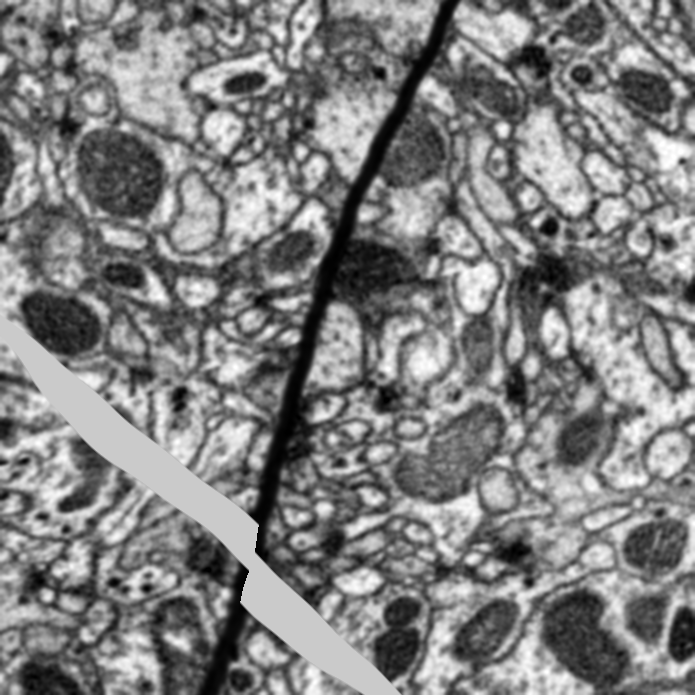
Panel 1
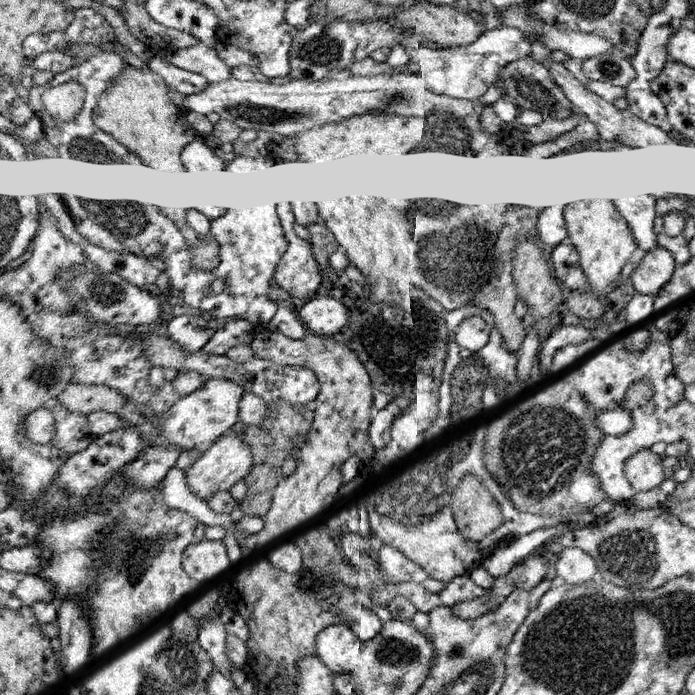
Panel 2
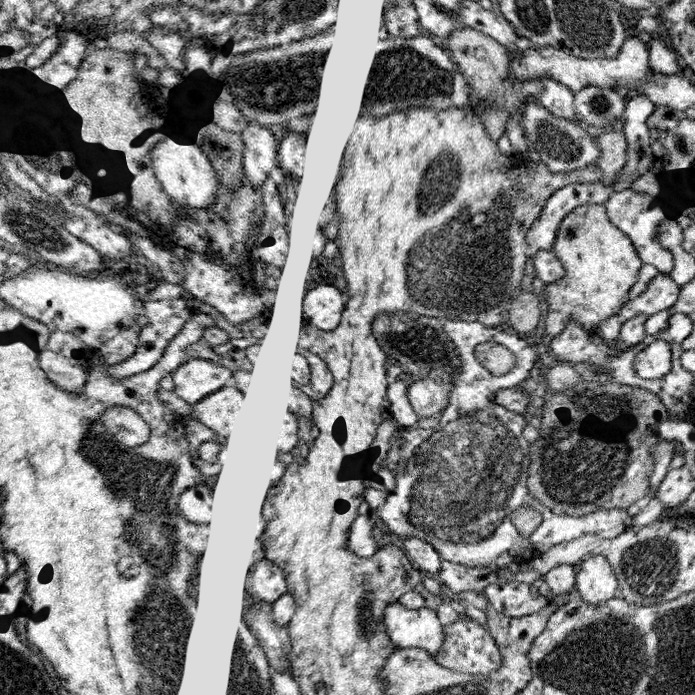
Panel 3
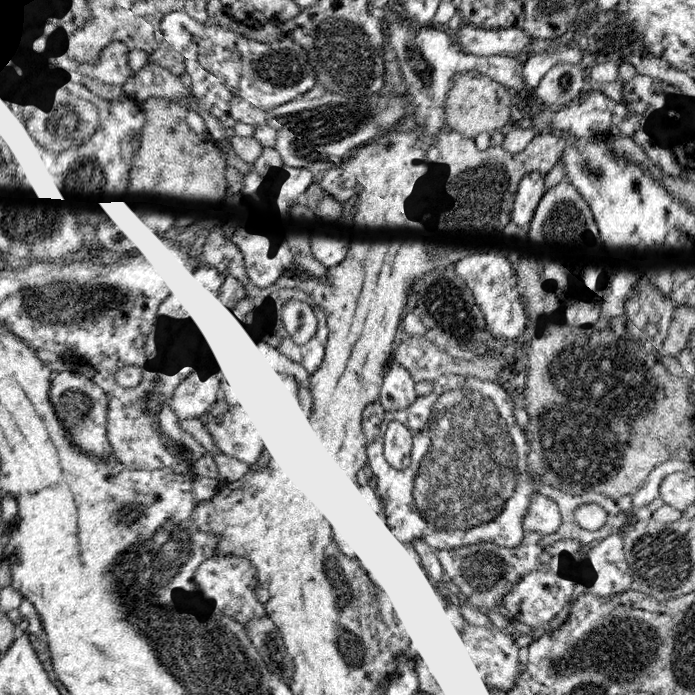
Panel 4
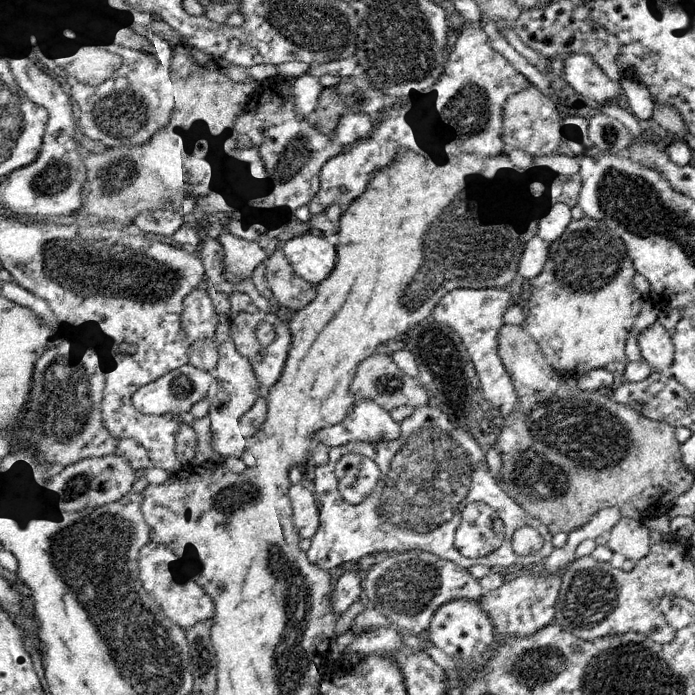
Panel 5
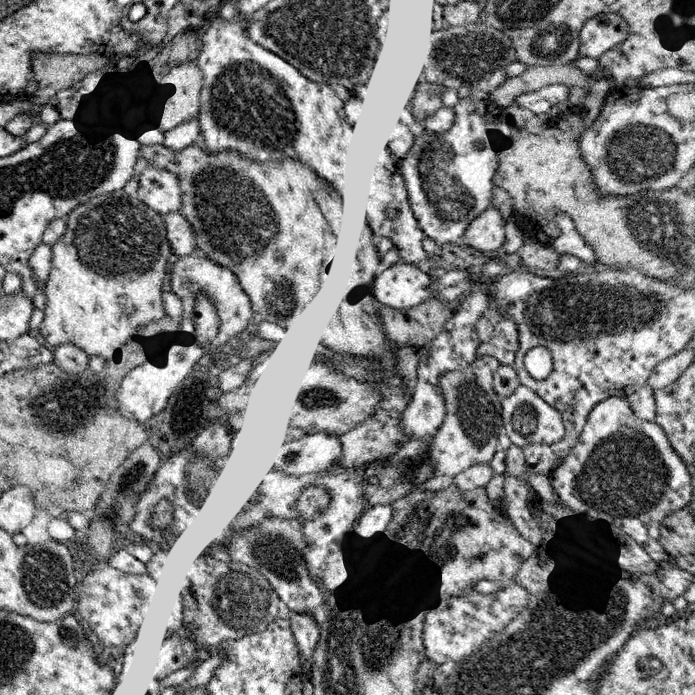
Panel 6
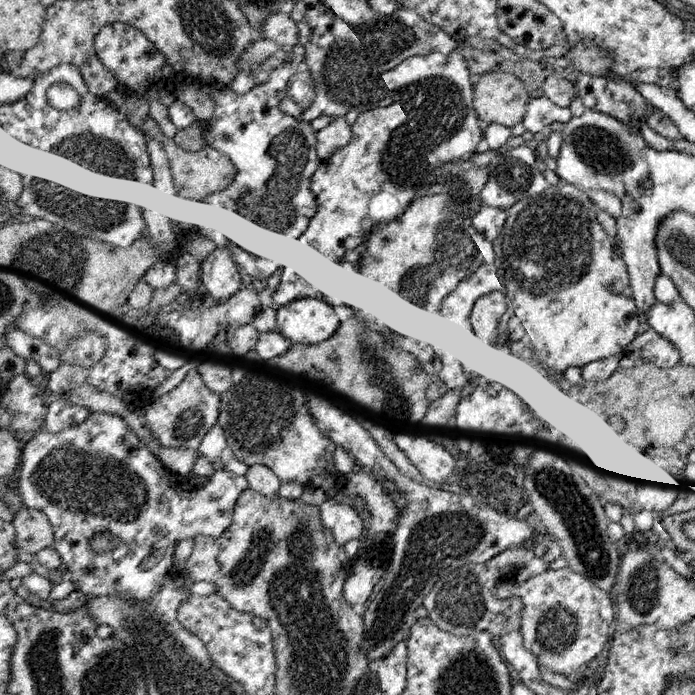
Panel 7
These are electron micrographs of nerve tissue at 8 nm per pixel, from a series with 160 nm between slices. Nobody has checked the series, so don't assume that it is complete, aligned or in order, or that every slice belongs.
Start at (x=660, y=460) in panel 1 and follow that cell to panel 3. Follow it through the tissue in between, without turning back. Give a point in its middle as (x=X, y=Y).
(x=661, y=563)

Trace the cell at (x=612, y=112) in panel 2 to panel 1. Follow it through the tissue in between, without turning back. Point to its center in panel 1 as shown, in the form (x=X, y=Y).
(x=507, y=35)

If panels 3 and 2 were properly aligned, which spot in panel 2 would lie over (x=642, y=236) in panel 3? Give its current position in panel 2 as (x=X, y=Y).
(x=649, y=228)

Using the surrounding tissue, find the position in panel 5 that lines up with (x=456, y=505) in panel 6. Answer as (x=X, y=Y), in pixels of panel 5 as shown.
(x=227, y=494)

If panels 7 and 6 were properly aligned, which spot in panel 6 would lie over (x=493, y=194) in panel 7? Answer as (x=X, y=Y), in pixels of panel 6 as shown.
(x=185, y=204)

